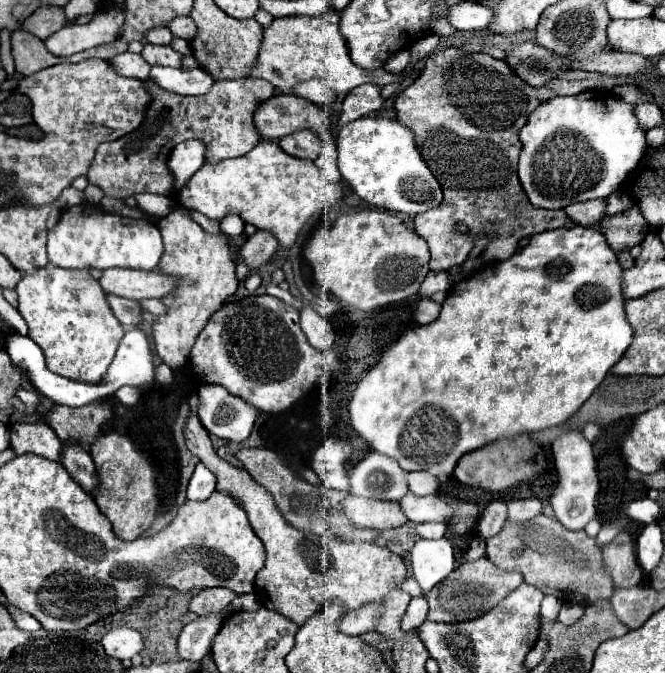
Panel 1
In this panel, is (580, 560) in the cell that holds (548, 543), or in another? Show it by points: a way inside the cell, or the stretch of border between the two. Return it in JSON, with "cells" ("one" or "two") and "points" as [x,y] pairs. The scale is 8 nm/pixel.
{"cells":"one","points":[[564,554]]}

